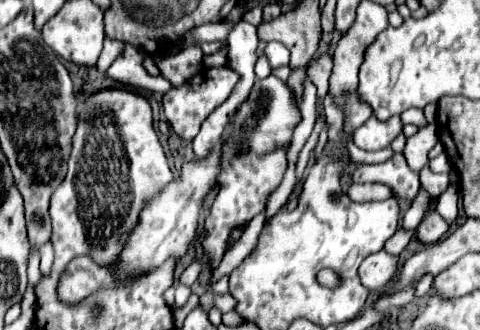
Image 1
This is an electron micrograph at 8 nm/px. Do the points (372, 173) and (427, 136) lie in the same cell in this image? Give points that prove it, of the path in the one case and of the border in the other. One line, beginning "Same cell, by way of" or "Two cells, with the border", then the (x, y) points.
Two cells, with the border (403, 153), (403, 156), (406, 158), (406, 161), (410, 166), (410, 169), (419, 172)

